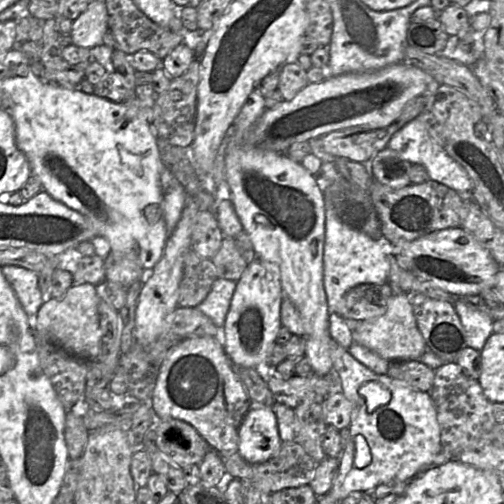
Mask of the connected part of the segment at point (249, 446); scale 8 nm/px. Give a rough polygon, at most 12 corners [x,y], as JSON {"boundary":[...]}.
{"boundary":[[253,405],[238,430],[238,453],[263,463],[280,449],[272,408]]}

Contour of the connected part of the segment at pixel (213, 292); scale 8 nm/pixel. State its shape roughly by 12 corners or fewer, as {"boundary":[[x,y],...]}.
{"boundary":[[216,278],[196,306],[223,327],[237,281]]}

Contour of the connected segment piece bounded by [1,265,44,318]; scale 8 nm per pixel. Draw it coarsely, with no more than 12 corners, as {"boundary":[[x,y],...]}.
{"boundary":[[15,265],[1,269],[24,311],[44,303],[38,274]]}

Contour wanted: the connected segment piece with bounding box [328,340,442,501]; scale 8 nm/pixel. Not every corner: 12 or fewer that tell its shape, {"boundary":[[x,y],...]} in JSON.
{"boundary":[[334,340],[354,407],[328,494],[410,481],[442,450],[430,393]]}

